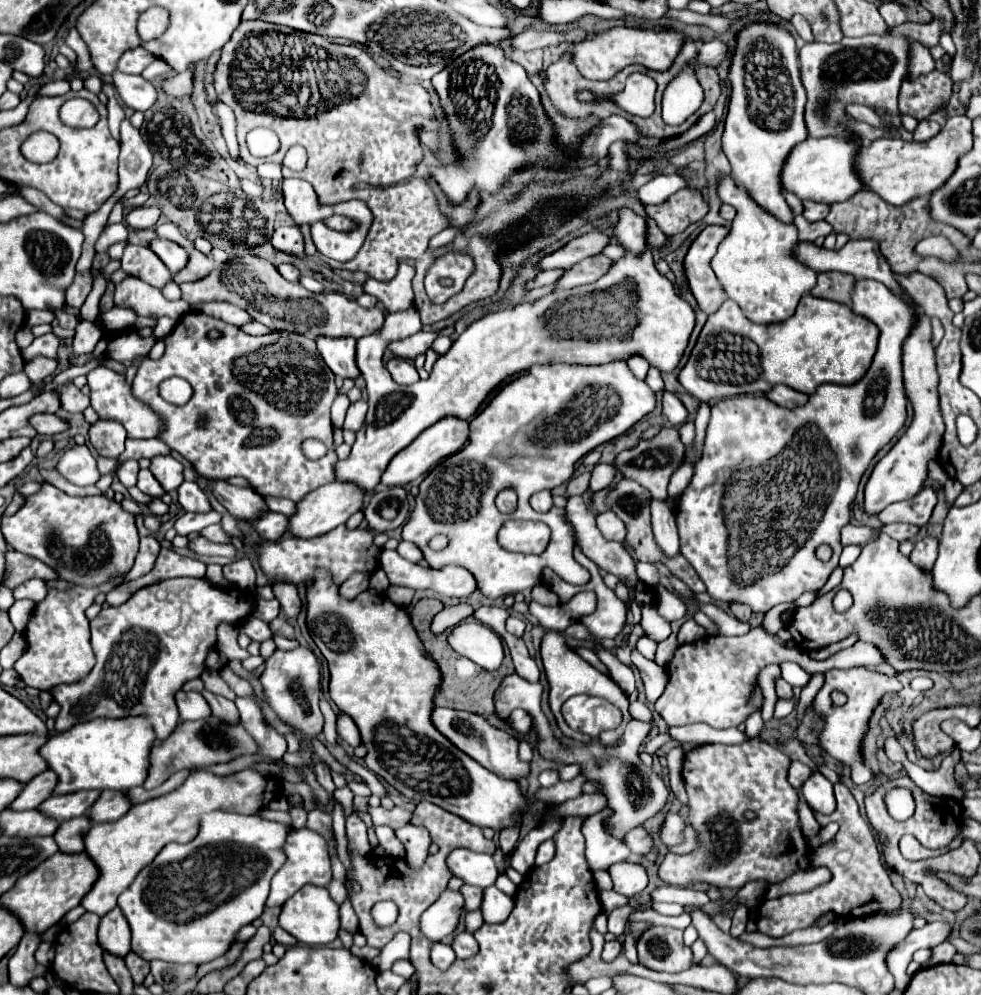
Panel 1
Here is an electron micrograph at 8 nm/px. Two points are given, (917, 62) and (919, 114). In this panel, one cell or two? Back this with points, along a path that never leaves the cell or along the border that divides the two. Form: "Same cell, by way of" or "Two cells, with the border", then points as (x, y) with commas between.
Two cells, with the border (906, 76), (910, 77), (911, 79), (916, 79), (920, 76), (933, 72), (935, 69)

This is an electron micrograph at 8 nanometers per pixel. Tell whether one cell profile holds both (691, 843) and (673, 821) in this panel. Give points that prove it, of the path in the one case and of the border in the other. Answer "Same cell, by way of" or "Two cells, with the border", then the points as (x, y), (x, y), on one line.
Two cells, with the border (669, 847), (683, 844), (683, 841), (685, 840), (685, 827), (687, 827), (688, 824)

